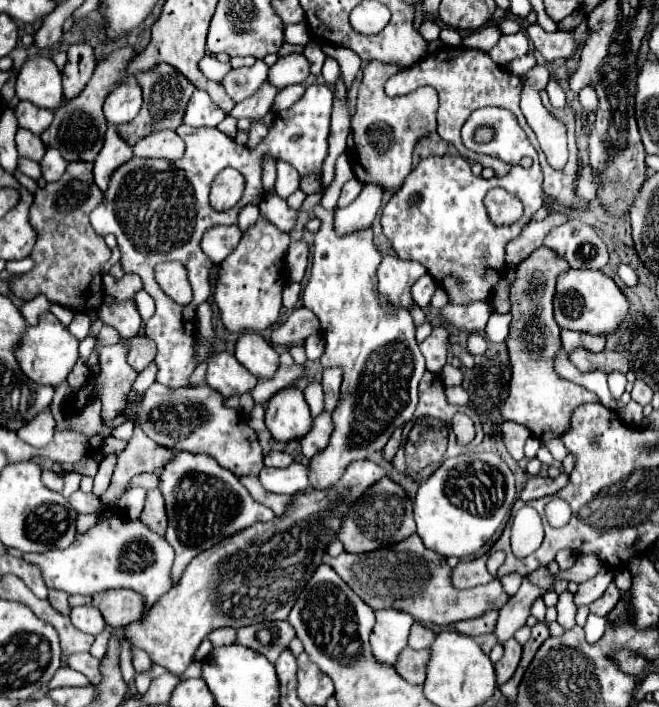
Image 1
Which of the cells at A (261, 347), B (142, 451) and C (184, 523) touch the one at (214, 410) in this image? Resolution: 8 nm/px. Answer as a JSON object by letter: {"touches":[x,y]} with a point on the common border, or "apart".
{"A":"apart","B":{"touches":[151,438]},"C":{"touches":[211,458]}}

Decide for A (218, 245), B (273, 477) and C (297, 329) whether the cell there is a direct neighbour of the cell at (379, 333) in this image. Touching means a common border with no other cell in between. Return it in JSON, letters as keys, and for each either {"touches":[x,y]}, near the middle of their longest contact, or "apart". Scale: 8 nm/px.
{"A":"apart","B":{"touches":[308,474]},"C":{"touches":[313,314]}}

